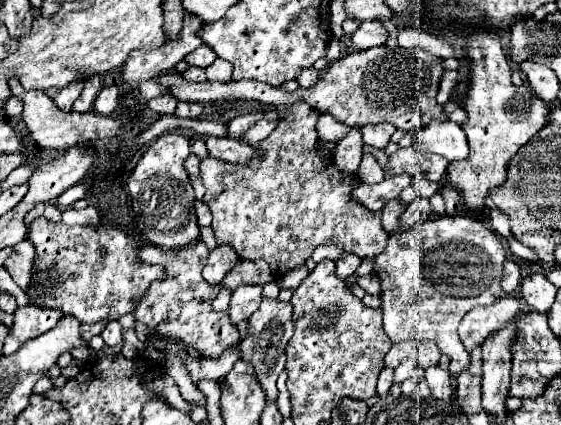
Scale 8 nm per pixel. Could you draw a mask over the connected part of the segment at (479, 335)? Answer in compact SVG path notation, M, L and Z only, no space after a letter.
M502 296L492 306L476 306L460 322L460 340L472 350L476 344L482 344L494 330L500 330L510 318L520 312L522 300L516 296Z

